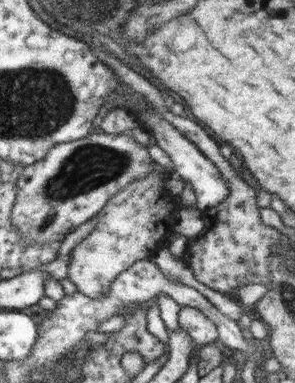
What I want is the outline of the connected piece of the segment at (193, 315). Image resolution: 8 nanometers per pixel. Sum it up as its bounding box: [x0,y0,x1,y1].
[177,306,218,347]

